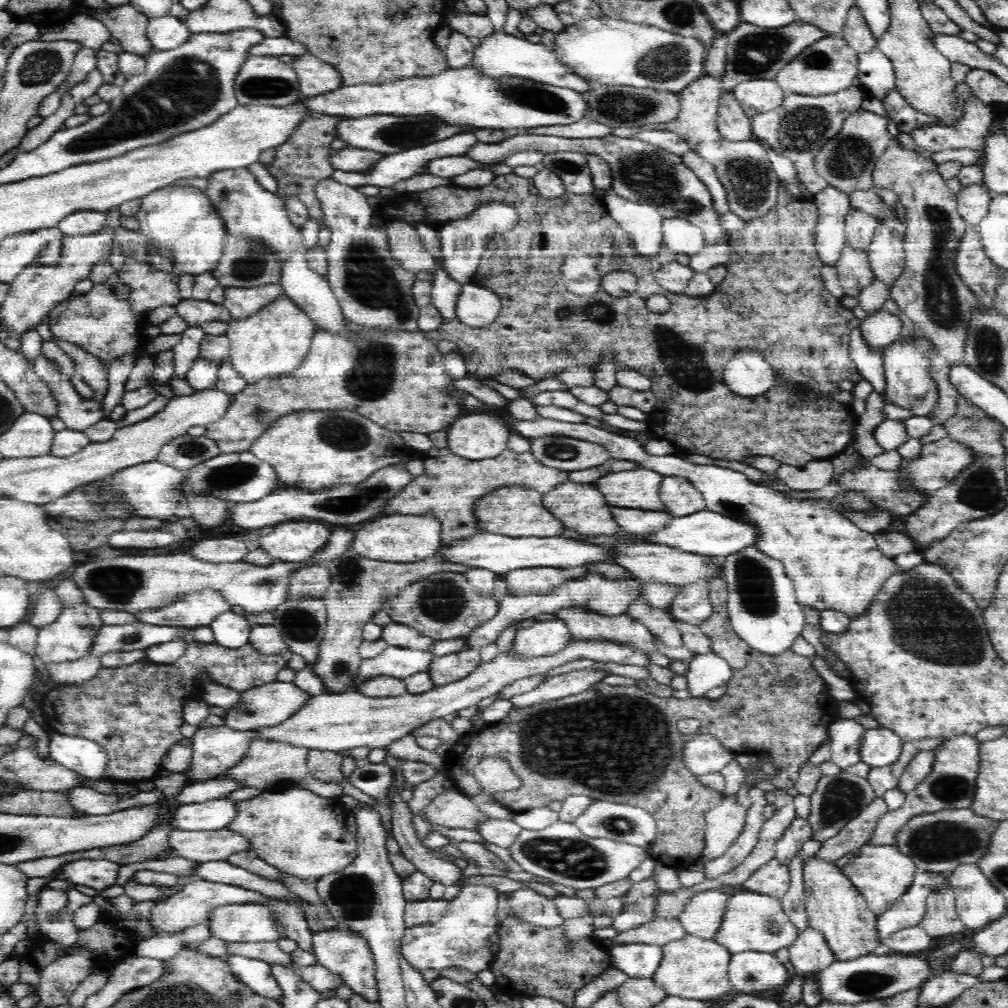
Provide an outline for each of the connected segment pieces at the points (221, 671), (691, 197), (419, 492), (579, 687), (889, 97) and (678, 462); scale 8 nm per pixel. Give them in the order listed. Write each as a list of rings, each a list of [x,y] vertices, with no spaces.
[[[193,638],[186,639],[185,651],[173,663],[160,664],[149,662],[146,658],[128,666],[116,668],[102,667],[96,676],[80,684],[54,685],[42,695],[39,708],[47,726],[54,733],[82,737],[102,745],[108,755],[108,764],[104,779],[112,782],[150,780],[162,768],[164,756],[174,744],[182,740],[181,726],[184,724],[184,702],[202,697],[198,672],[207,672],[207,676],[216,684],[233,688],[241,693],[249,688],[277,680],[277,672],[288,666],[288,661],[278,655],[266,655],[246,643],[240,648],[228,648],[221,642],[204,643]]]
[[[519,132],[516,136],[508,138],[499,143],[483,143],[476,142],[470,150],[466,150],[464,155],[478,161],[482,164],[498,164],[504,163],[509,156],[515,155],[517,152],[528,150],[536,150],[544,154],[556,153],[560,151],[579,152],[583,155],[595,154],[603,158],[611,168],[613,178],[610,190],[618,196],[626,200],[634,201],[640,204],[654,206],[661,210],[661,214],[665,218],[681,218],[682,220],[690,221],[692,224],[703,229],[703,235],[706,245],[714,244],[724,240],[726,230],[719,223],[720,214],[715,211],[715,205],[711,199],[711,193],[708,192],[707,185],[696,176],[695,172],[691,171],[686,164],[683,163],[682,155],[672,154],[659,146],[648,144],[640,140],[637,136],[630,138],[620,138],[619,136],[606,135],[602,138],[564,138],[560,136],[534,135],[526,132]]]
[[[433,446],[428,452],[416,456],[424,461],[424,472],[414,476],[412,482],[384,506],[383,514],[423,514],[438,517],[442,536],[439,546],[452,544],[457,537],[472,536],[473,533],[481,532],[480,527],[476,527],[473,505],[493,489],[516,485],[546,493],[556,488],[556,485],[569,480],[569,471],[544,466],[530,451],[517,453],[507,449],[494,458],[468,460],[448,448],[438,449]]]
[[[596,668],[572,670],[568,673],[546,677],[536,688],[518,694],[510,701],[516,707],[527,707],[549,700],[558,700],[567,696],[580,694],[592,684],[603,681],[609,673]]]
[[[896,86],[891,88],[890,92],[886,94],[883,104],[886,116],[890,118],[890,122],[896,124],[898,130],[901,132],[910,134],[918,126],[934,124],[930,115],[920,114],[919,110],[910,106]]]
[[[466,391],[458,392],[459,403],[466,413],[496,413],[506,418],[512,432],[526,439],[540,439],[553,435],[578,438],[578,440],[600,444],[610,453],[611,458],[631,460],[642,468],[653,470],[662,476],[682,476],[689,480],[696,490],[702,492],[705,508],[718,512],[734,520],[750,521],[759,532],[759,538],[752,544],[760,552],[779,560],[792,580],[797,601],[821,610],[838,610],[850,620],[869,609],[875,594],[882,590],[888,578],[900,571],[892,557],[880,552],[872,533],[862,531],[850,519],[832,509],[828,499],[798,499],[776,491],[772,487],[752,482],[742,472],[716,465],[694,465],[686,462],[676,453],[666,456],[652,456],[642,444],[624,435],[616,435],[591,426],[589,423],[570,423],[538,417],[516,419],[504,408],[484,403]]]

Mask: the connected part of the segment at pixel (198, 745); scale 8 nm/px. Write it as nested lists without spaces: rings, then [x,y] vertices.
[[[225,724],[222,726],[198,726],[198,730],[192,738],[191,767],[185,771],[188,781],[204,781],[226,772],[226,769],[232,768],[248,752],[248,744],[252,744],[256,740],[260,740],[260,735],[256,735],[256,731],[236,730],[228,728]]]

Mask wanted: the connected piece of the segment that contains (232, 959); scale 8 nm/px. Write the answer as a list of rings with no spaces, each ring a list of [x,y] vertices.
[[[234,955],[224,959],[236,979],[249,986],[256,994],[274,999],[281,1004],[281,988],[272,976],[268,963]]]

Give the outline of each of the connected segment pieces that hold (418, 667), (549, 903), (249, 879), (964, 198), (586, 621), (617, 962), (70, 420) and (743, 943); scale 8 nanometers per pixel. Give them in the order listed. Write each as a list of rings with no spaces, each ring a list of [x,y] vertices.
[[[387,645],[386,650],[377,657],[362,659],[358,678],[354,680],[356,686],[350,687],[349,690],[356,691],[364,680],[374,676],[394,676],[403,679],[416,672],[426,671],[434,657],[436,656],[429,651]]]
[[[528,888],[507,893],[510,917],[542,928],[555,928],[565,920],[558,915],[554,901]]]
[[[214,860],[198,863],[193,870],[193,875],[194,878],[209,880],[210,882],[246,888],[259,892],[264,896],[271,896],[276,900],[293,900],[296,898],[296,894],[291,892],[280,881],[272,882],[267,878],[262,878],[259,874],[252,874],[244,870],[244,868],[226,861]]]
[[[983,183],[963,187],[956,197],[959,215],[967,223],[977,225],[987,216],[994,195]]]
[[[573,605],[572,608],[560,608],[560,610],[556,610],[555,616],[563,620],[567,624],[567,628],[570,628],[571,642],[578,642],[578,640],[597,640],[598,642],[602,642],[602,640],[605,640],[606,642],[628,644],[630,646],[637,646],[641,650],[641,653],[646,656],[657,651],[653,634],[648,630],[647,625],[642,624],[639,620],[632,618],[628,614],[606,616],[603,613],[592,612],[590,609]]]
[[[644,942],[614,944],[609,955],[611,966],[625,972],[630,978],[650,978],[663,959],[663,947]]]
[[[44,354],[34,362],[34,367],[36,375],[48,385],[51,395],[57,400],[57,417],[66,429],[85,432],[89,426],[104,419],[101,404],[80,396],[70,377],[60,373]]]
[[[744,890],[727,900],[722,924],[713,939],[728,948],[731,954],[746,951],[774,953],[780,948],[790,947],[799,934],[796,925],[792,925],[791,918],[784,913],[781,898]]]

